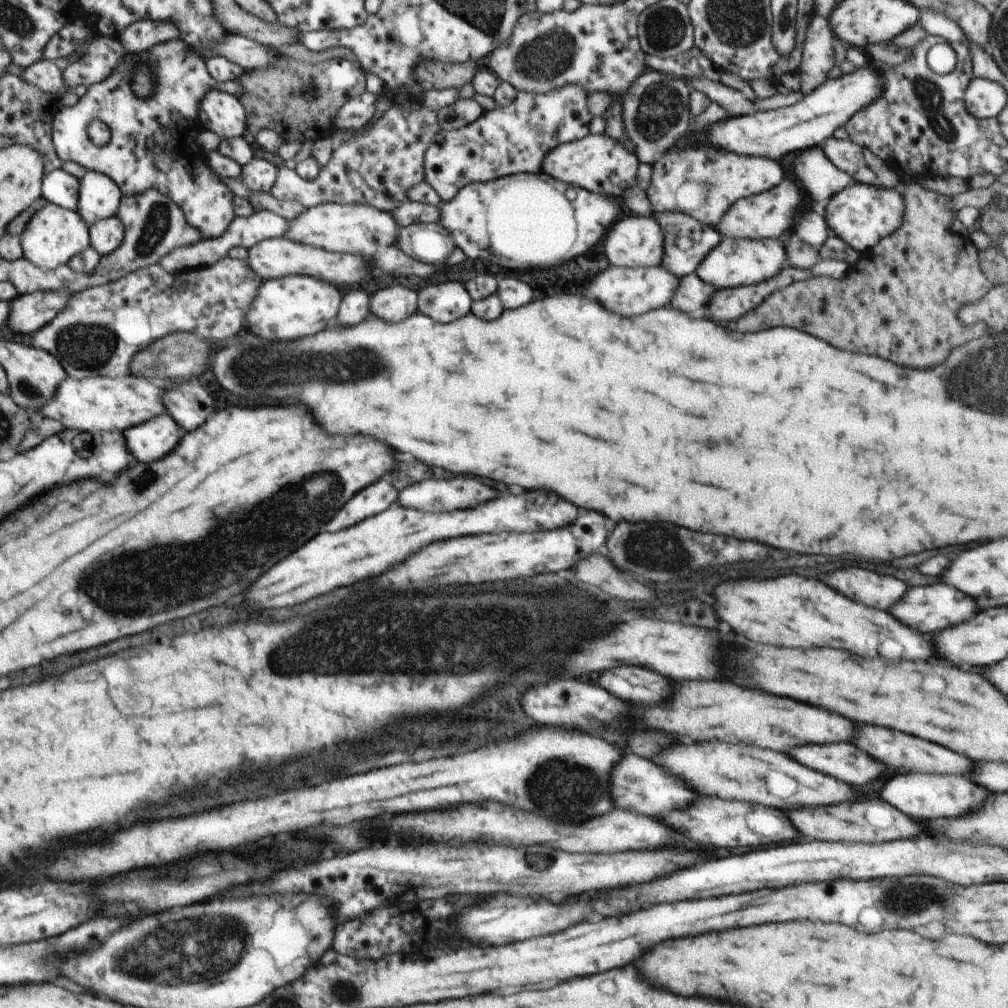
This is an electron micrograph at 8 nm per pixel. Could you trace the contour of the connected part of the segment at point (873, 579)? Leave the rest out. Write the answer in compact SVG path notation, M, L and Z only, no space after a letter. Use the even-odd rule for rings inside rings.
M840 568L830 572L830 586L850 600L878 610L888 610L890 604L898 602L908 590L902 580L864 568Z

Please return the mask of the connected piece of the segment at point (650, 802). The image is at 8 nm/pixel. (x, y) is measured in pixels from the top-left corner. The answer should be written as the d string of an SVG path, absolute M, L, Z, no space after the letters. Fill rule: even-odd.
M626 754L616 766L614 772L610 772L610 798L614 806L624 810L634 810L635 813L646 816L658 816L668 810L682 810L694 800L694 792L682 784L682 780L674 780L674 776L668 776L662 768L652 764L650 760L638 758L634 754Z

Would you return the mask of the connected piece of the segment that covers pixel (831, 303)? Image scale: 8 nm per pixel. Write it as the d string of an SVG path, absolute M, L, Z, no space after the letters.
M916 183L900 187L900 190L906 206L902 226L882 238L868 253L861 255L844 277L834 279L820 276L794 282L766 296L766 300L762 300L756 309L738 321L721 325L754 333L786 325L846 352L880 356L902 368L914 370L934 368L946 362L954 348L988 336L984 322L962 324L956 320L960 306L979 302L994 286L982 274L979 251L970 238L952 232L951 224L957 217L957 211L950 208L951 198Z

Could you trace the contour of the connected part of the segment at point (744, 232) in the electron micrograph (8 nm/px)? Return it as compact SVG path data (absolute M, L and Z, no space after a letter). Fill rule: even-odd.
M785 179L775 188L762 192L762 194L742 198L726 210L726 214L722 216L722 220L718 222L715 230L730 239L779 239L789 233L795 225L798 218L796 210L800 208L803 198L800 191L803 191L801 186L797 187L796 184Z

